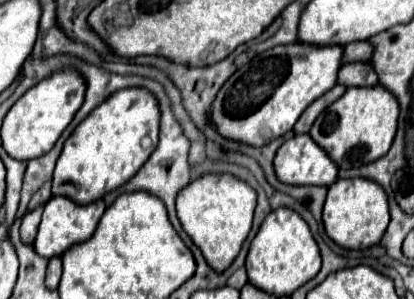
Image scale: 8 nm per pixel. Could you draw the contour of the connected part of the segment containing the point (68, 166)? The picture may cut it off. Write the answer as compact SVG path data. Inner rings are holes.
M122 89L96 107L66 139L58 157L52 195L62 195L78 205L88 205L118 189L150 157L158 143L158 101L144 89ZM150 137L150 149L140 147L140 139Z

